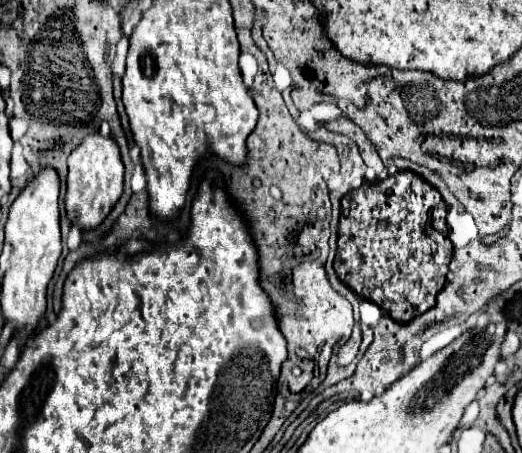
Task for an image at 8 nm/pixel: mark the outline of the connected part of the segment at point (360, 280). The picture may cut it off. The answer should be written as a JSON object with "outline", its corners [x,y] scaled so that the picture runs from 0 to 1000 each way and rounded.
{"outline":[[[743,393],[697,402],[686,419],[655,437],[640,596],[678,649],[724,671],[751,706],[774,715],[835,671],[835,653],[854,623],[866,552],[843,552],[843,561],[835,561],[835,543],[789,508],[782,464],[759,455],[759,446],[736,428],[736,402],[743,402]]]}

